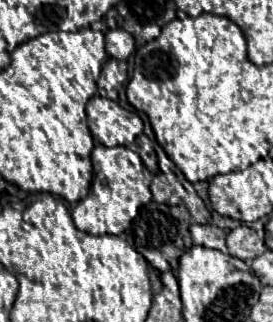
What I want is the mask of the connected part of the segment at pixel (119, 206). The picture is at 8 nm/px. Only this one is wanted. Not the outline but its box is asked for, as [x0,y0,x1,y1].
[71,145,153,235]

